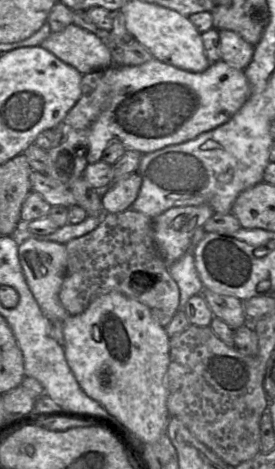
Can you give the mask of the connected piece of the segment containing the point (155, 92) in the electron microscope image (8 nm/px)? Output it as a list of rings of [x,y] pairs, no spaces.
[[[155,58],[137,66],[112,65],[106,68],[105,82],[109,85],[108,105],[91,126],[88,163],[99,161],[112,139],[120,140],[126,149],[141,154],[192,140],[228,122],[251,94],[244,70],[236,69],[222,59],[199,73]]]

